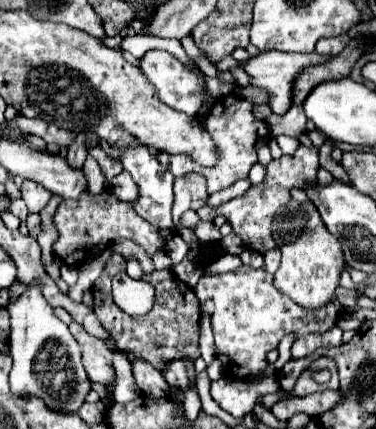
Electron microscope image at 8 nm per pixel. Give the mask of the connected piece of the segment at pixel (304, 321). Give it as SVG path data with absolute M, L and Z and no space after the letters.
M240 266L238 270L226 274L202 276L193 290L200 303L212 299L216 304L212 314L216 358L222 362L226 376L238 380L260 376L268 364L266 354L274 350L280 338L292 328L302 328L302 334L310 334L324 332L334 326L334 316L338 316L342 310L342 302L338 298L344 298L344 304L354 304L356 296L344 288L338 288L326 308L318 310L318 314L306 314L306 310L298 310L290 298L274 288L272 276L266 270L254 270L250 266Z

